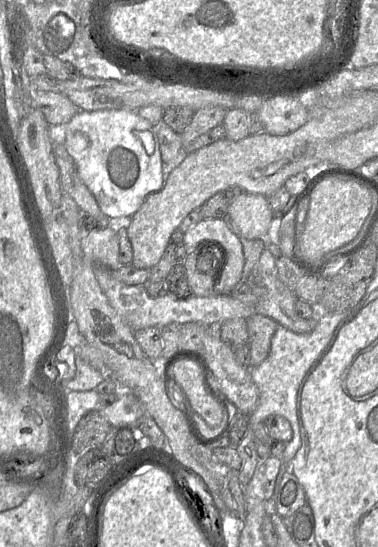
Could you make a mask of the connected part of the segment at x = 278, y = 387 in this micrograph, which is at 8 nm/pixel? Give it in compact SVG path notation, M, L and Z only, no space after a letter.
M317 313L315 328L309 333L295 333L278 325L267 358L251 369L259 400L254 411L249 415L250 424L264 423L270 415L285 417L292 428L292 439L285 444L282 462L290 463L301 445L300 429L297 418L297 391L307 371L329 343L334 330L345 318L345 313Z

